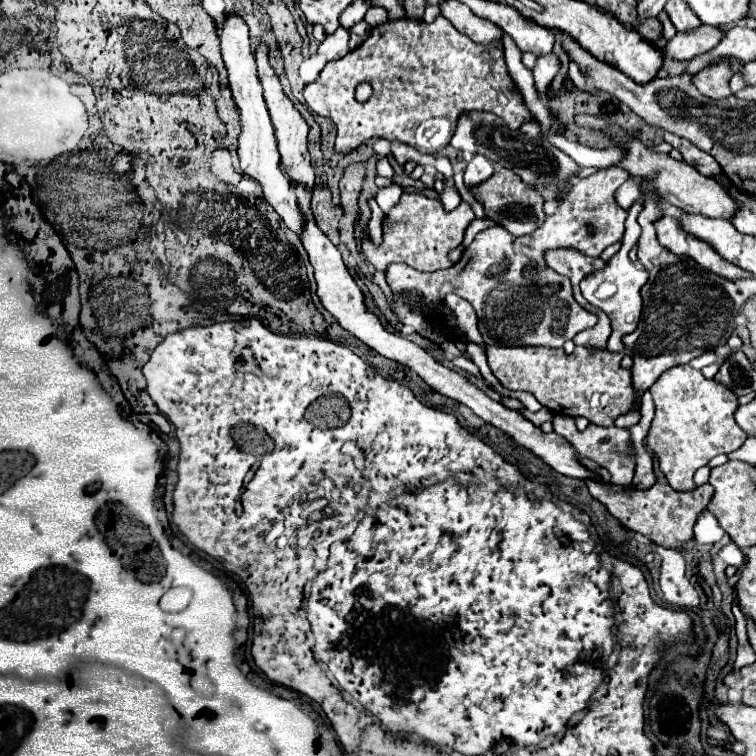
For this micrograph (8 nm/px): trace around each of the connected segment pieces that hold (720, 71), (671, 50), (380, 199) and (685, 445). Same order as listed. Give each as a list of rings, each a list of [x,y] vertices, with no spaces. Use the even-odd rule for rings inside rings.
[[[724,60],[724,62],[710,64],[710,66],[702,68],[700,72],[696,72],[692,76],[692,82],[702,94],[718,100],[718,98],[730,96],[730,88],[728,88],[730,76],[732,76],[732,64],[728,64],[728,60]]]
[[[700,26],[686,34],[676,34],[664,46],[664,56],[674,60],[690,60],[692,56],[714,48],[724,34],[712,26]]]
[[[393,181],[390,186],[379,189],[376,202],[385,215],[398,203],[401,194],[401,185]]]
[[[688,364],[674,366],[652,384],[650,394],[656,410],[646,444],[656,454],[660,470],[674,490],[692,490],[692,476],[698,468],[706,466],[714,456],[728,454],[744,444],[746,436],[734,422],[738,408],[736,394],[716,380],[706,380],[700,370]]]

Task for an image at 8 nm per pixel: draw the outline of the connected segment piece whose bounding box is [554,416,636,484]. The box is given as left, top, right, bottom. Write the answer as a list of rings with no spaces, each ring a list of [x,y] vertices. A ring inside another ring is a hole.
[[[556,416],[556,424],[554,424],[554,432],[562,438],[568,440],[568,444],[572,444],[572,448],[578,452],[578,456],[582,458],[590,458],[596,464],[608,468],[608,472],[612,474],[612,484],[632,484],[632,476],[634,476],[634,468],[636,462],[630,458],[628,454],[628,438],[630,434],[624,428],[618,426],[596,426],[596,424],[588,424],[586,430],[576,430],[574,426],[574,418],[570,416]]]

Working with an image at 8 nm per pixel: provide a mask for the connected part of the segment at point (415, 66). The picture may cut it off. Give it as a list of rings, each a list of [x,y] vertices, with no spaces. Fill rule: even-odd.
[[[440,14],[432,24],[426,24],[424,20],[406,18],[406,20],[390,20],[376,26],[374,34],[368,34],[368,38],[356,50],[352,50],[340,60],[326,64],[326,68],[320,72],[320,78],[308,84],[302,94],[312,114],[330,118],[336,124],[334,150],[338,154],[348,154],[358,150],[362,144],[366,144],[372,138],[400,140],[416,148],[414,132],[424,120],[442,116],[448,118],[452,126],[456,126],[462,114],[474,110],[492,112],[504,118],[510,130],[518,130],[530,118],[530,110],[524,106],[522,96],[512,96],[512,92],[508,92],[512,84],[514,82],[508,76],[504,54],[500,52],[500,48],[480,48],[480,44],[472,44],[468,36],[458,32],[450,24],[450,20],[446,20]],[[358,82],[372,84],[372,96],[364,104],[356,102],[354,98],[354,90]]]

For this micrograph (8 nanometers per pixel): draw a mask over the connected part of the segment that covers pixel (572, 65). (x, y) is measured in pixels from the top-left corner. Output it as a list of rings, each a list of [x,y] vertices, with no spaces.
[[[569,62],[568,75],[579,90],[591,95],[595,94],[595,89],[587,84],[586,78],[582,76],[575,62]]]

